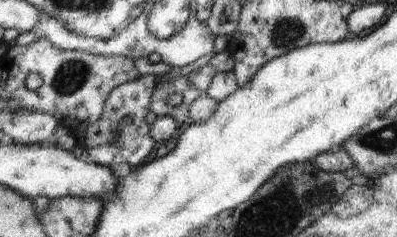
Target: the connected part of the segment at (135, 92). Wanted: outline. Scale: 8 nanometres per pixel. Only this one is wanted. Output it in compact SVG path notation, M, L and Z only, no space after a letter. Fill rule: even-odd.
M141 75L139 79L122 83L109 92L101 117L78 138L79 145L97 164L111 166L112 163L129 163L135 169L149 159L156 141L151 137L151 124L145 117L150 111L152 93L158 81L155 75ZM125 117L131 117L131 122L124 122Z

